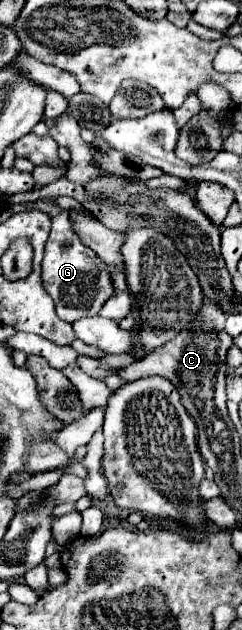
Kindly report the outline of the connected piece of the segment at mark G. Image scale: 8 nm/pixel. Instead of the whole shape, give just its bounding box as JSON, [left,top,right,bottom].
[24,199,114,323]

